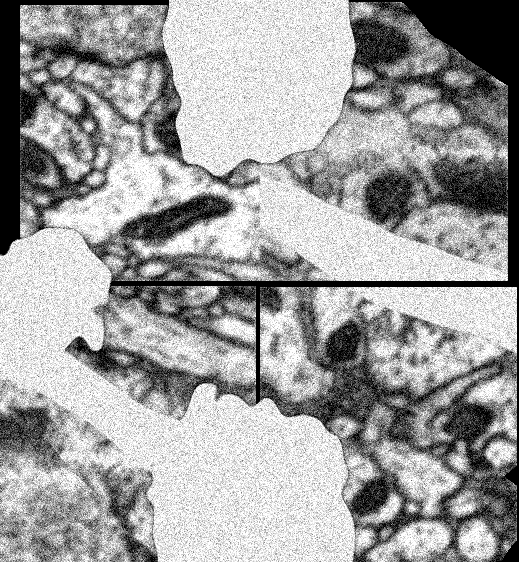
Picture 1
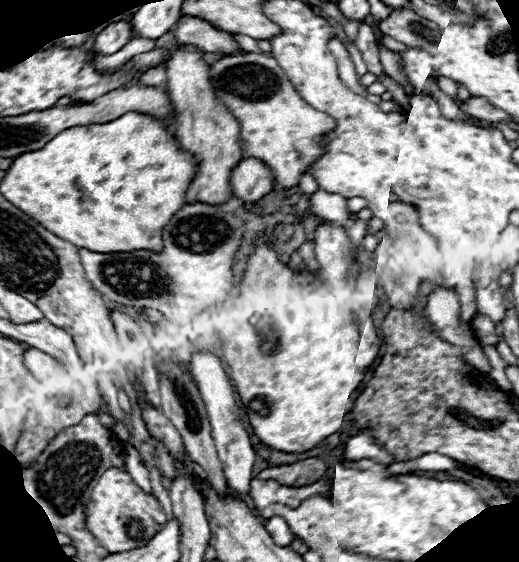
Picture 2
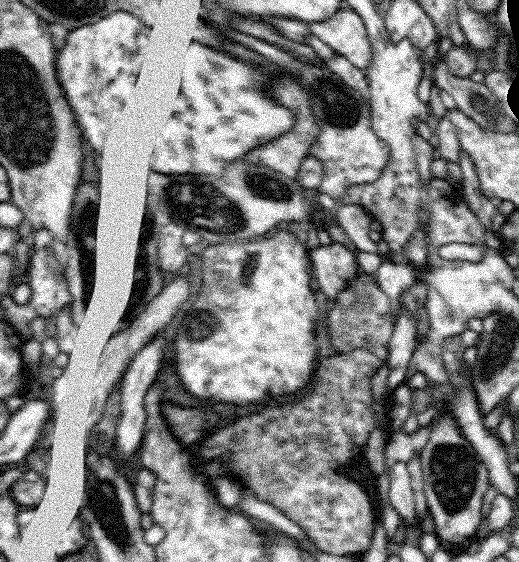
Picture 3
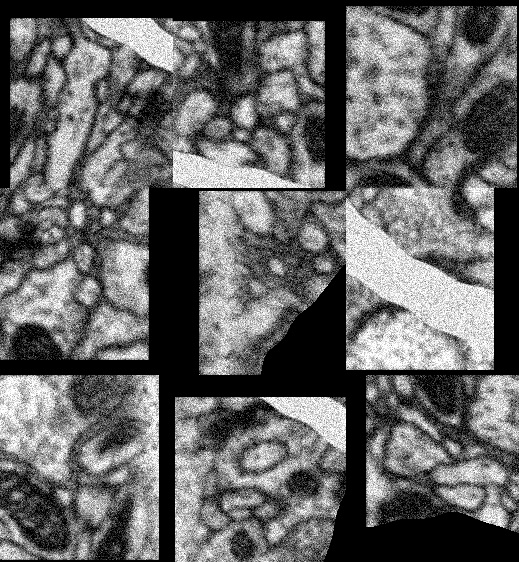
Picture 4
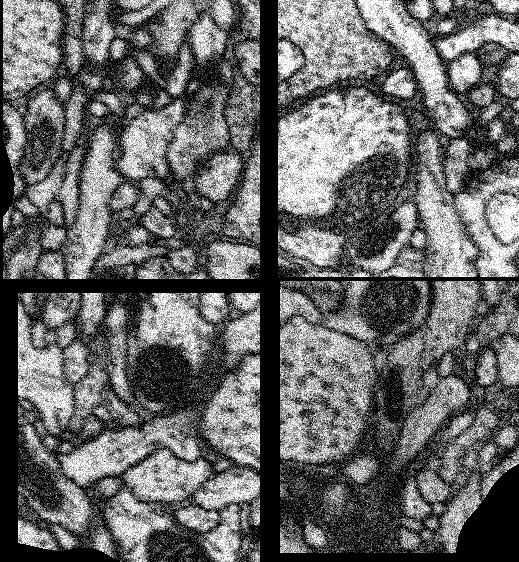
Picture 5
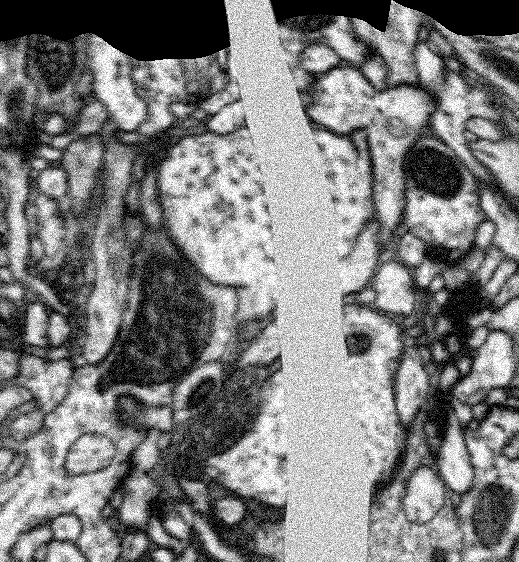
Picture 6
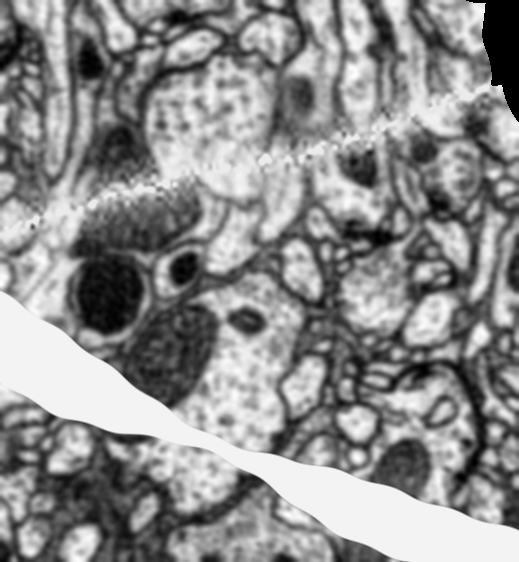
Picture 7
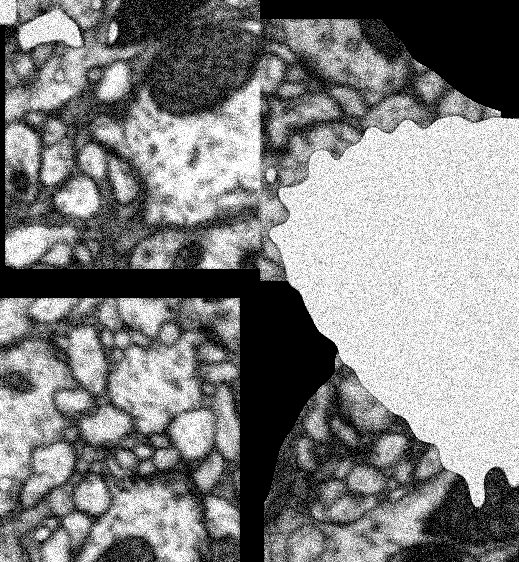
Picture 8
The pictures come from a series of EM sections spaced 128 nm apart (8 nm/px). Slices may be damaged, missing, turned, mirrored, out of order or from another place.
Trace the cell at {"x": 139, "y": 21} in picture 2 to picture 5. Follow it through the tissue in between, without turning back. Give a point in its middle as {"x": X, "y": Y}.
{"x": 239, "y": 485}

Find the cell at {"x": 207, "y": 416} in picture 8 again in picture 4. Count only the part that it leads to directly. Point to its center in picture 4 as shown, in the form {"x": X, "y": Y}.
{"x": 101, "y": 161}

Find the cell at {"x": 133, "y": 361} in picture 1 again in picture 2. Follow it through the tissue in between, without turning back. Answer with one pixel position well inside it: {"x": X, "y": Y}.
{"x": 276, "y": 527}

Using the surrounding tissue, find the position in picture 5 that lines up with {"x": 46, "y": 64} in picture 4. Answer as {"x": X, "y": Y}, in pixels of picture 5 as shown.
{"x": 83, "y": 50}

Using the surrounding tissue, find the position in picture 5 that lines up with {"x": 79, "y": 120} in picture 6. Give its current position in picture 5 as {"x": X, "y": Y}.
{"x": 388, "y": 529}

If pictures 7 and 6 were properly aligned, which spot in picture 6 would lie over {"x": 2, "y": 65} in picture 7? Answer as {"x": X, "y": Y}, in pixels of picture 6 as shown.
{"x": 24, "y": 176}

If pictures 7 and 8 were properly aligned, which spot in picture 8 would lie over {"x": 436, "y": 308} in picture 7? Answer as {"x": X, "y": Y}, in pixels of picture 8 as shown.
{"x": 192, "y": 431}

